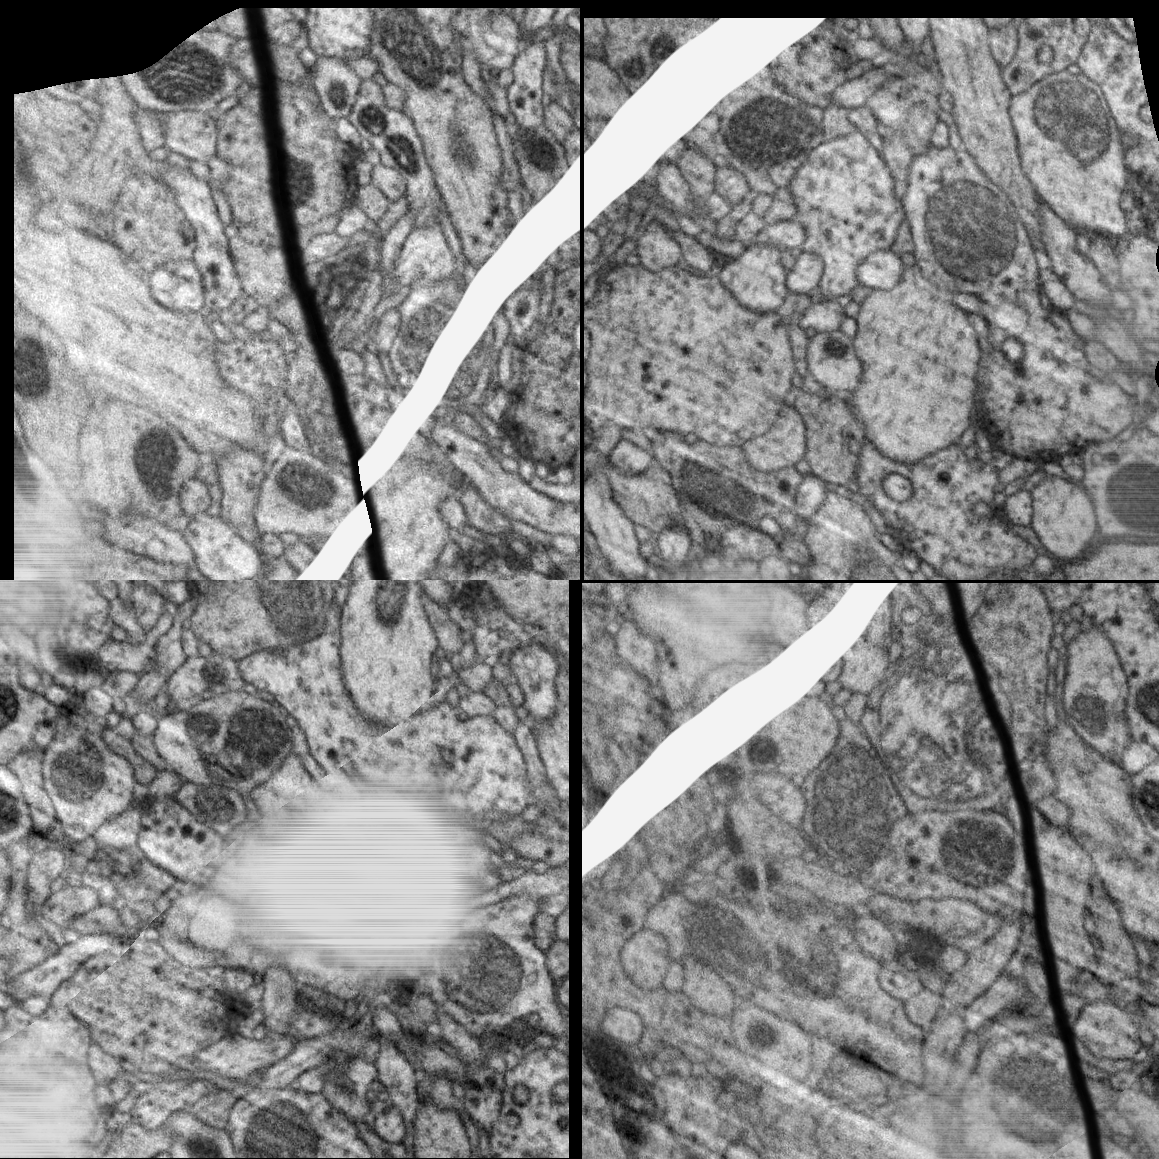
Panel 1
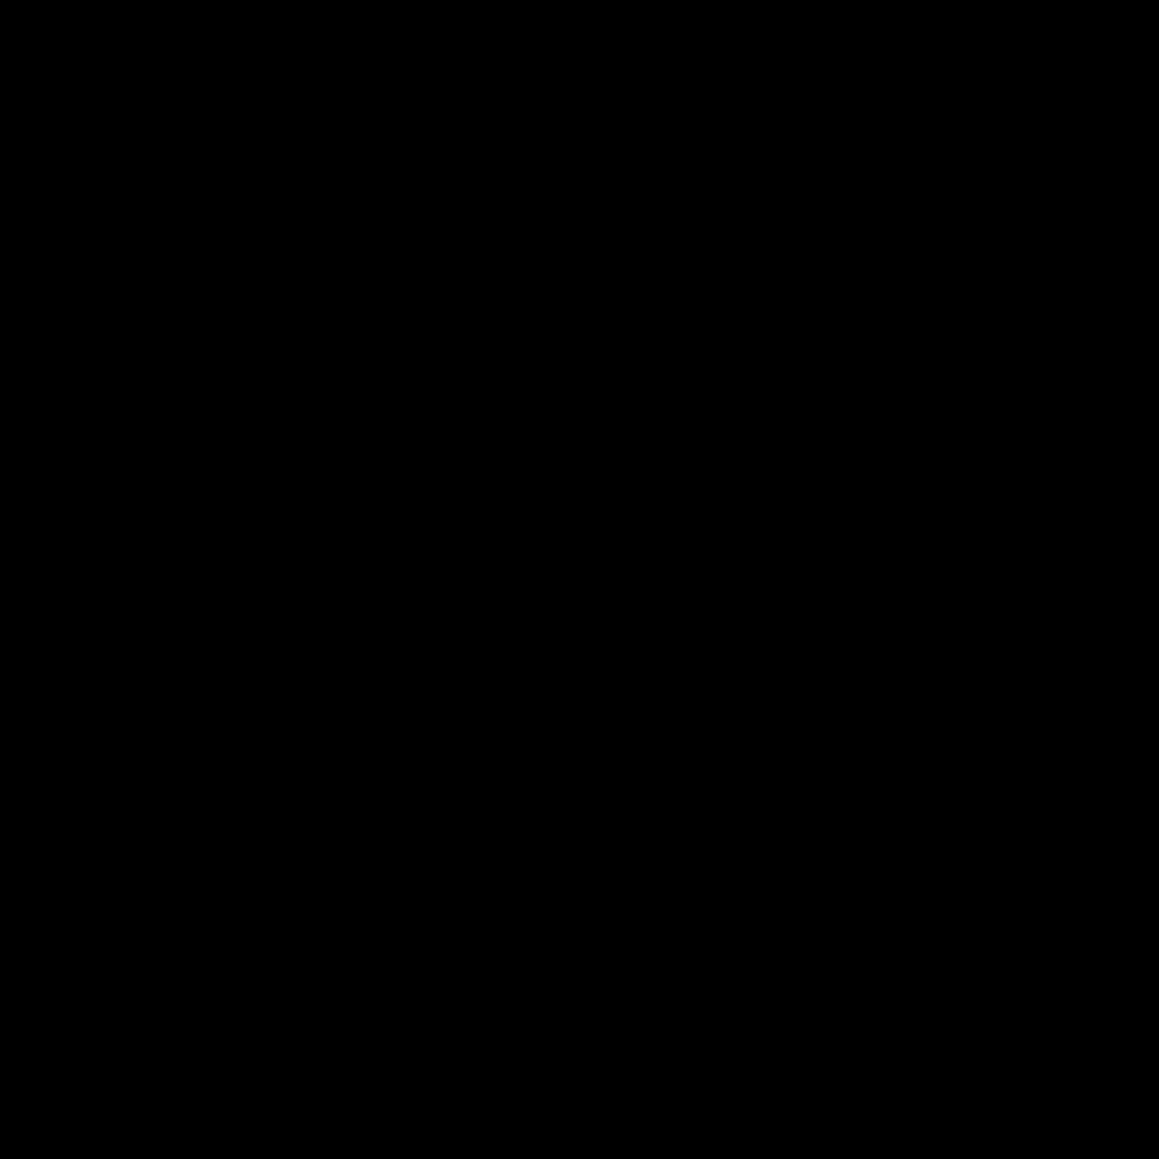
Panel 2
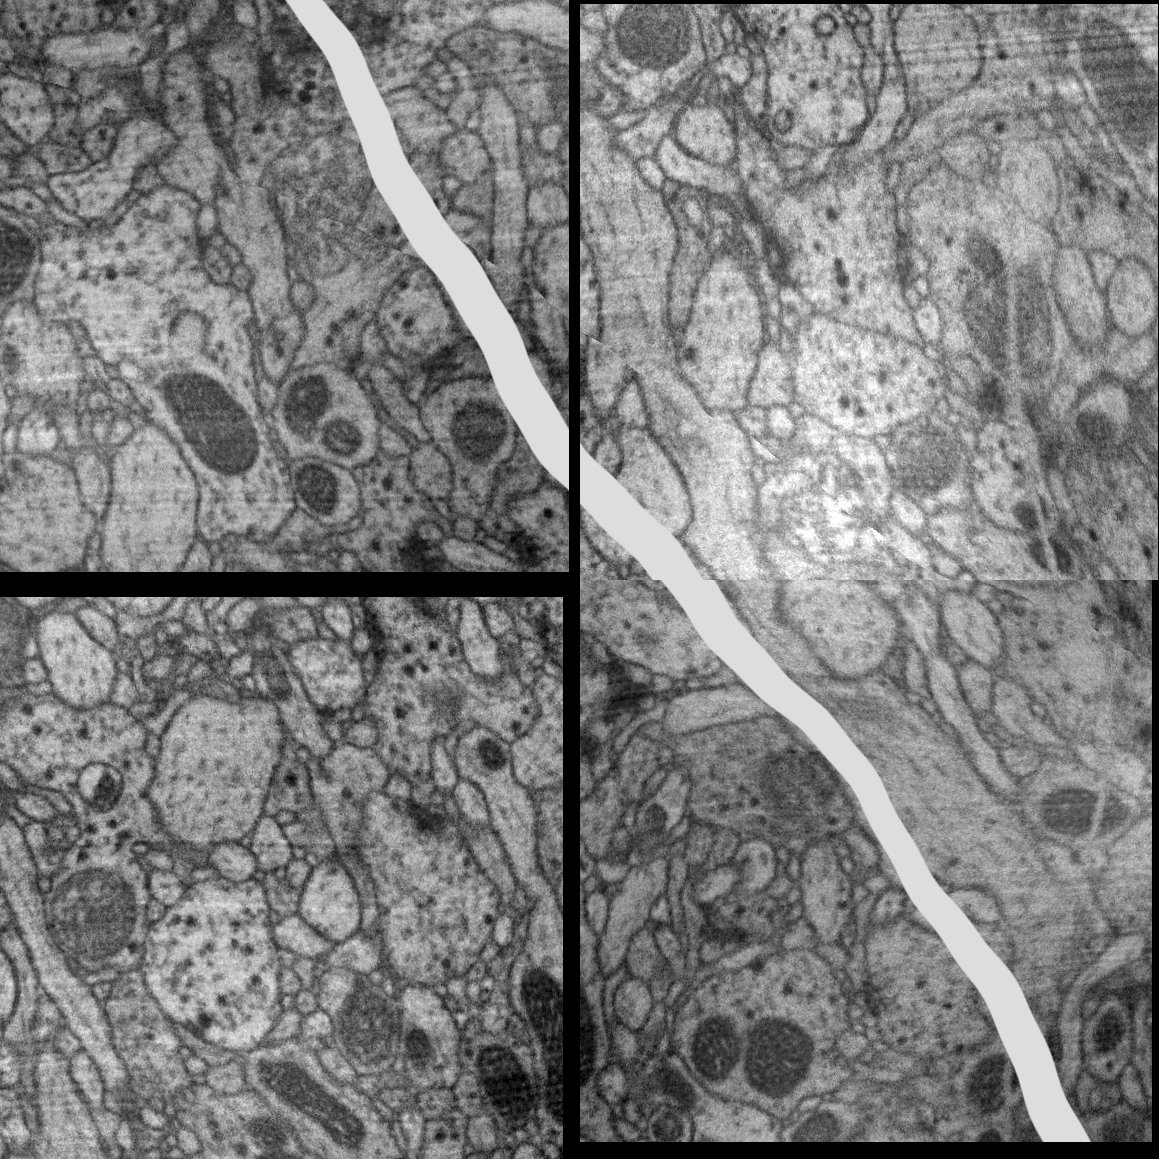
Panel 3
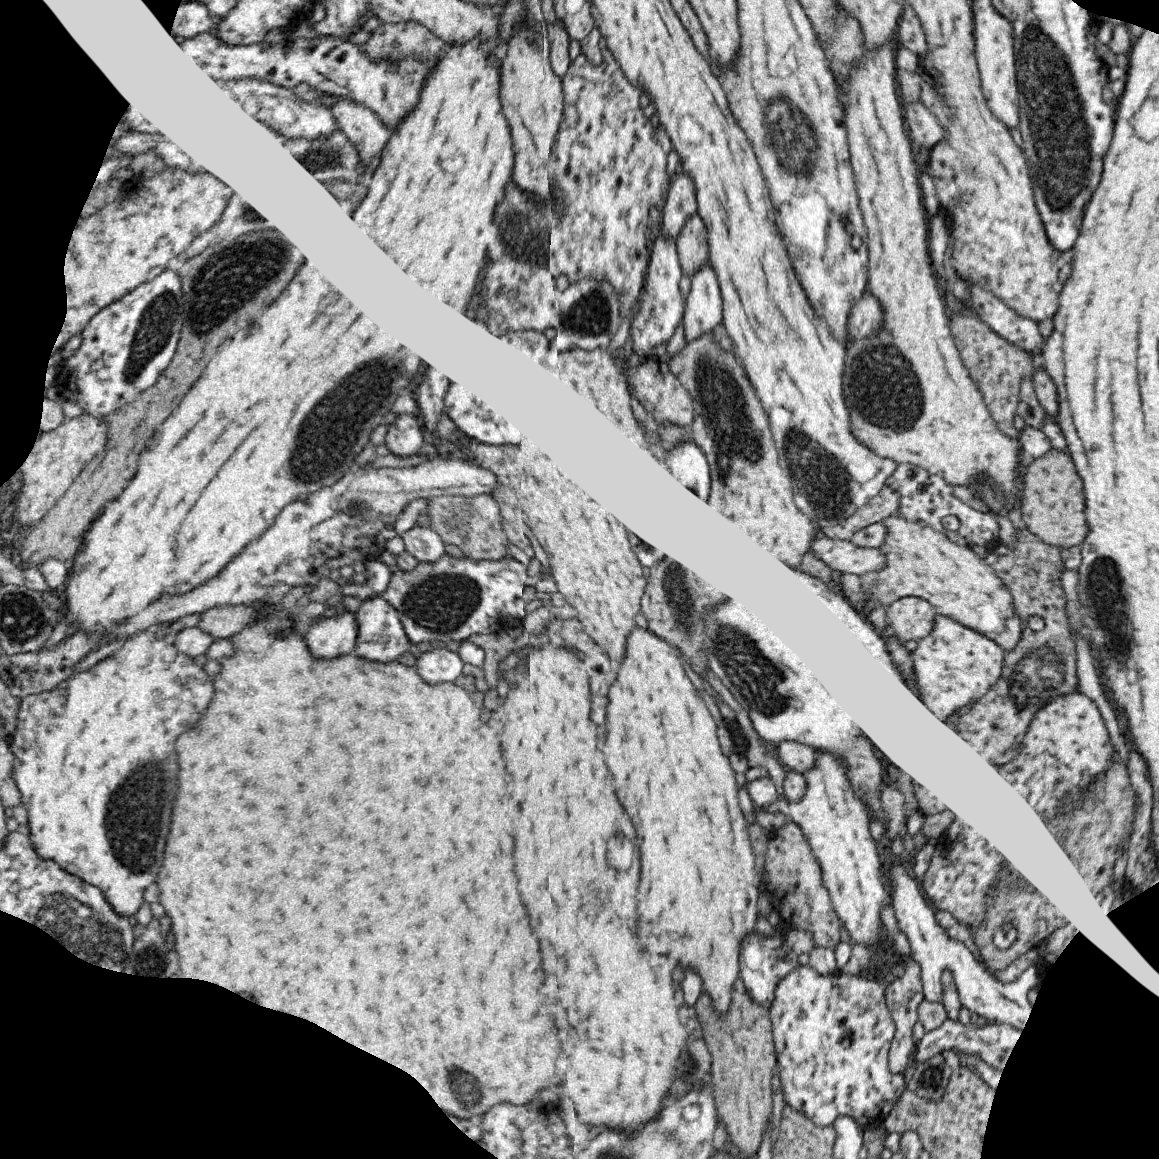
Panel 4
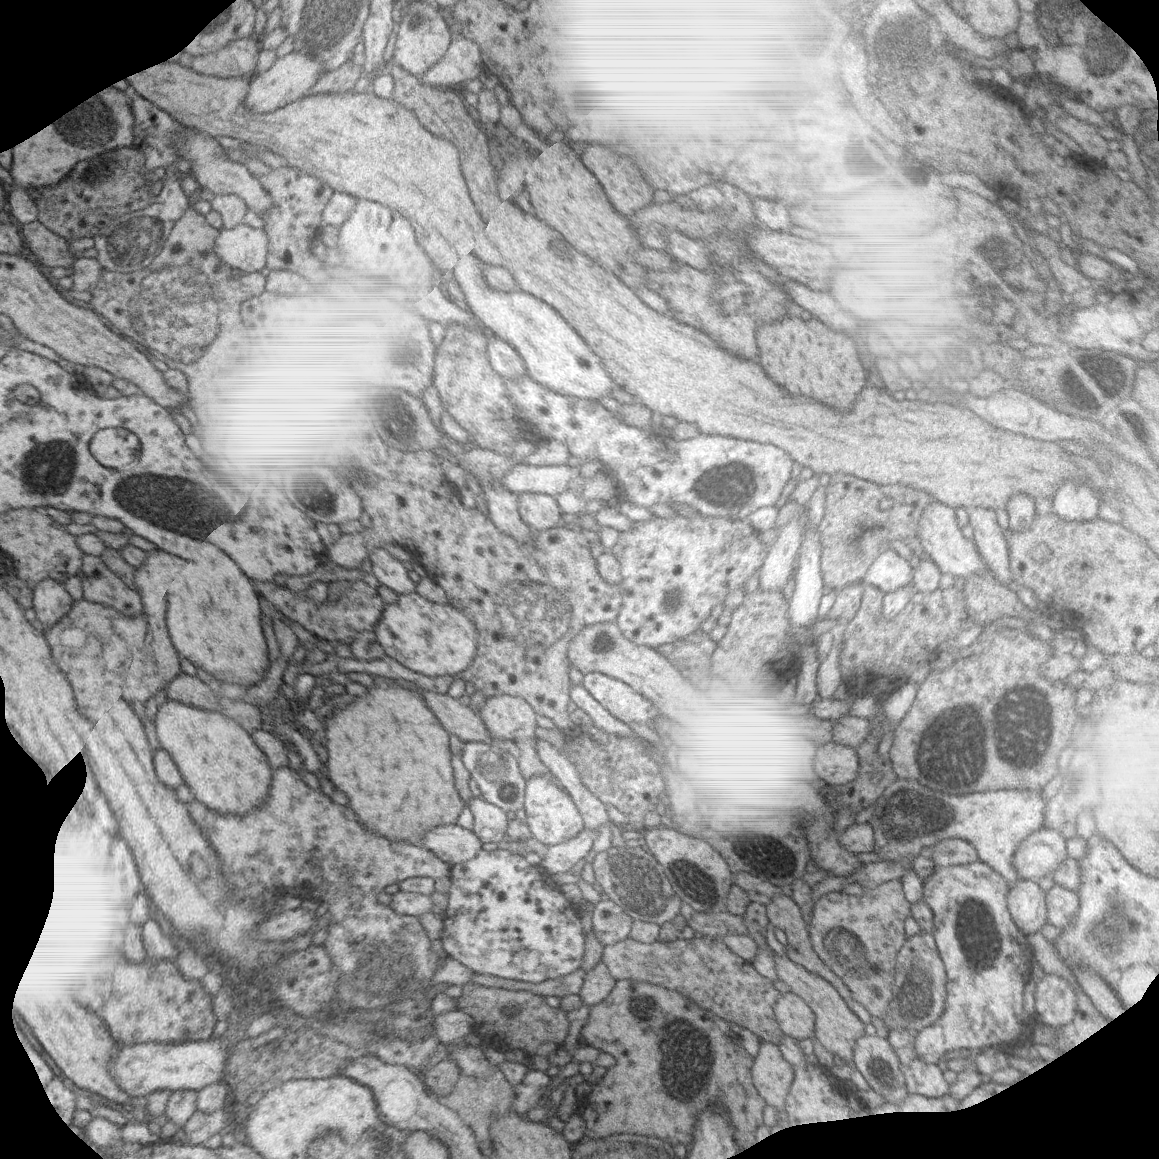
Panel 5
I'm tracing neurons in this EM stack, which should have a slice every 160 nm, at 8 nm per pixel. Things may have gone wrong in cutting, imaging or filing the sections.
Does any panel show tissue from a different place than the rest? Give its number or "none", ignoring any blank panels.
4

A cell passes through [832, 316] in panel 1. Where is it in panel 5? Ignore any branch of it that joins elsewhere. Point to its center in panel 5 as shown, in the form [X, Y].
[455, 844]

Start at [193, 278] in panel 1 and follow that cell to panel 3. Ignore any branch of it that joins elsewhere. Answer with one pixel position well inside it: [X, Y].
[971, 901]

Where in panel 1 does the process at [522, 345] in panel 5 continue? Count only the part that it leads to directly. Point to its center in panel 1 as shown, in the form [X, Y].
[1094, 689]

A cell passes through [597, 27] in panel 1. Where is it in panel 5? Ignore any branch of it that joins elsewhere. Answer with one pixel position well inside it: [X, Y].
[796, 1018]

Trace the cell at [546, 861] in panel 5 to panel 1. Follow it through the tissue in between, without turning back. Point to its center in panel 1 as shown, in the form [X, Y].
[802, 277]

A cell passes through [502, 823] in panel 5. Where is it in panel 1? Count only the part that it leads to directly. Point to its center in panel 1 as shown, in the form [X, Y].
[831, 360]

